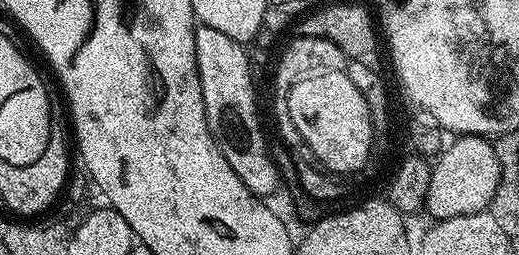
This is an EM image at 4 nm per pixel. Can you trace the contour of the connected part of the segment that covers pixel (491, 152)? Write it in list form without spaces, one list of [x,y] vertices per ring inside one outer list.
[[[477,134],[456,137],[451,146],[432,161],[431,172],[425,210],[435,220],[486,211],[494,200],[502,176],[494,145]]]

